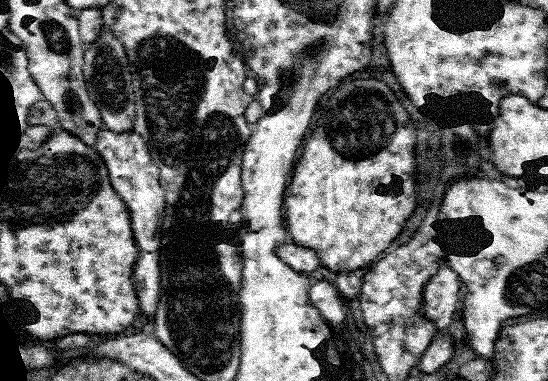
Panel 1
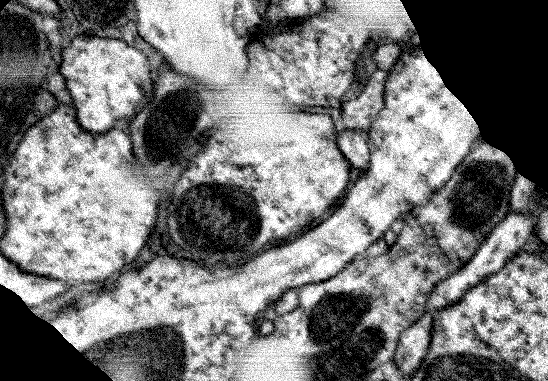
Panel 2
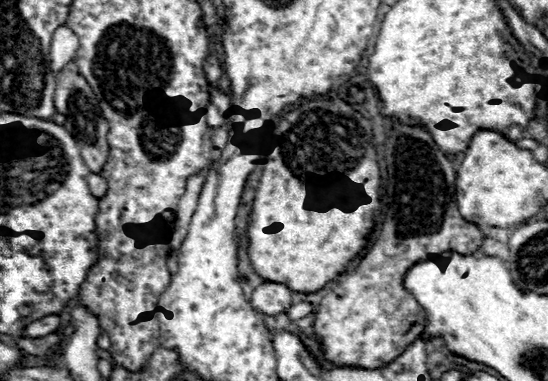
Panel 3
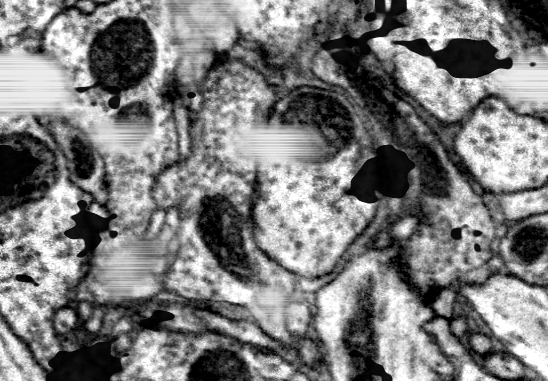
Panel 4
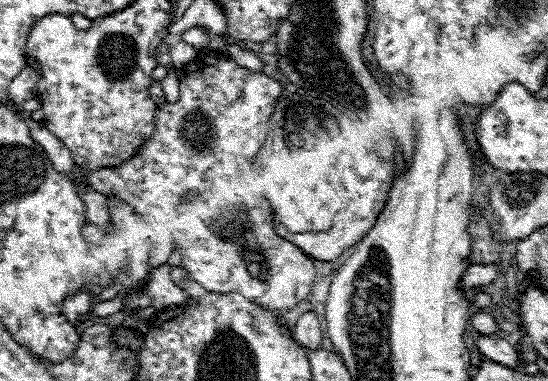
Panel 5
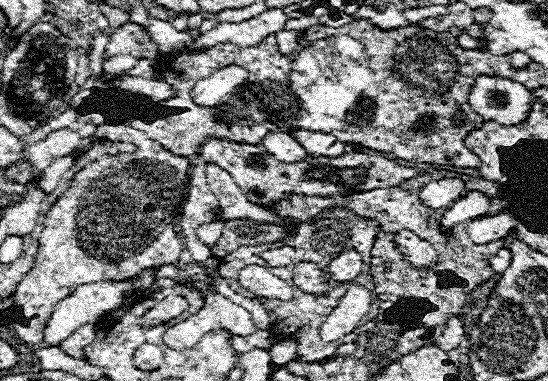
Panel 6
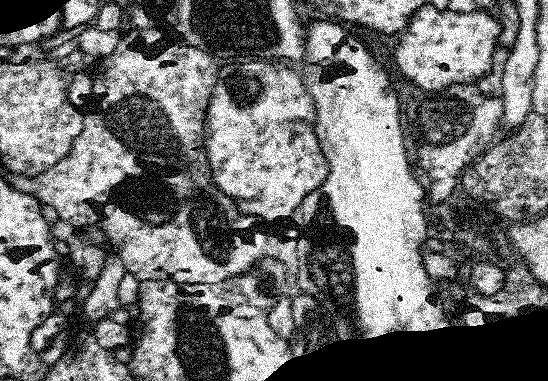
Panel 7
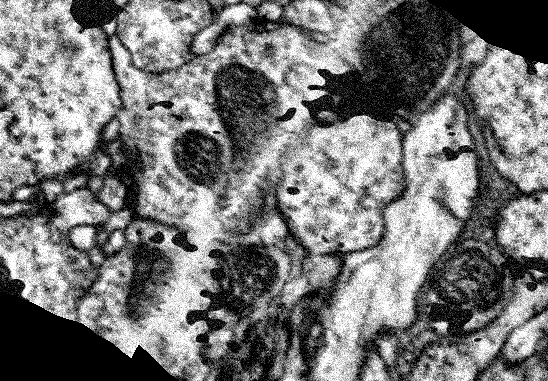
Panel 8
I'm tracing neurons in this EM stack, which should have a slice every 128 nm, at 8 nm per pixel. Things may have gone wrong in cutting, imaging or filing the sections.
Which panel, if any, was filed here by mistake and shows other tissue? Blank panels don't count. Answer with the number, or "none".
6

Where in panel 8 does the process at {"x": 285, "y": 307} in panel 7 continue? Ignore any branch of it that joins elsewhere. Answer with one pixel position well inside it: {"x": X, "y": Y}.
{"x": 218, "y": 343}

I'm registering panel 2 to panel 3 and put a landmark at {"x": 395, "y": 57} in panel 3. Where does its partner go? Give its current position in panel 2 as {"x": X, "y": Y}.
{"x": 99, "y": 245}

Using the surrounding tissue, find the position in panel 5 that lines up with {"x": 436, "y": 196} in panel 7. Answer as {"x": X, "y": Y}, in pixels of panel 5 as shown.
{"x": 489, "y": 266}

